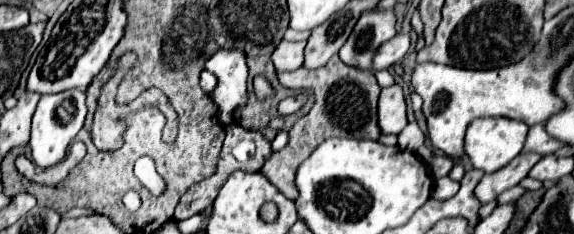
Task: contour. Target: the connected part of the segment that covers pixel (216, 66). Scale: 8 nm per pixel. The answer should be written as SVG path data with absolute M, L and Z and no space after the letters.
M237 48L217 50L207 62L205 70L217 76L217 88L213 92L213 102L221 108L219 120L223 124L233 122L233 110L245 104L247 98L247 64L245 54Z

